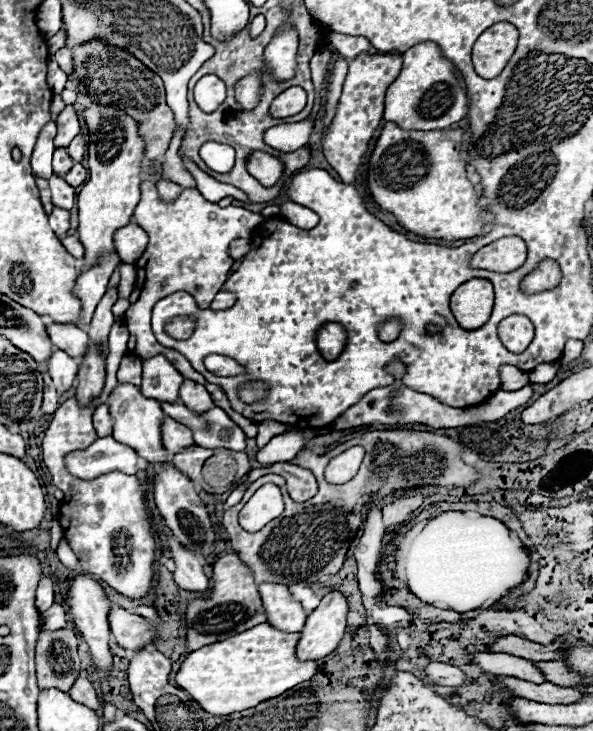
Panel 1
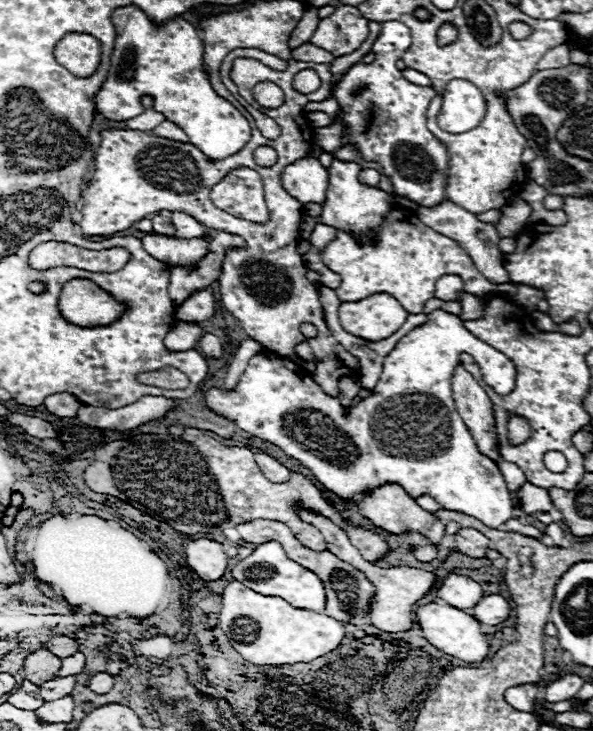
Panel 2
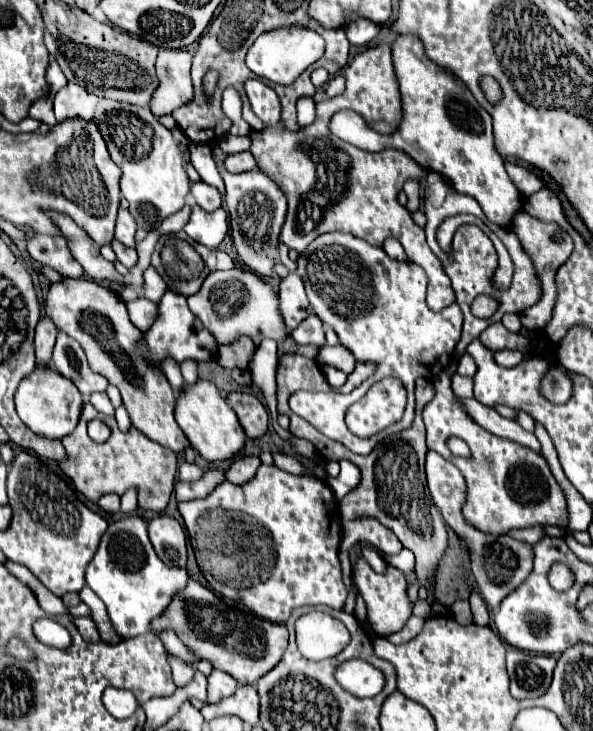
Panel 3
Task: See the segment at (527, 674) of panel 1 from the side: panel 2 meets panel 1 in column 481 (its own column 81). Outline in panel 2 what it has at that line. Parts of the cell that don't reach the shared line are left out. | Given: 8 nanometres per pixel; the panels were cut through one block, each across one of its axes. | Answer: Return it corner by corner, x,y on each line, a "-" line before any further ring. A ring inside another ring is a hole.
76,652
68,658
62,658
62,666
58,670
60,676
72,676
72,674
80,674
82,668
84,668
84,654
82,652

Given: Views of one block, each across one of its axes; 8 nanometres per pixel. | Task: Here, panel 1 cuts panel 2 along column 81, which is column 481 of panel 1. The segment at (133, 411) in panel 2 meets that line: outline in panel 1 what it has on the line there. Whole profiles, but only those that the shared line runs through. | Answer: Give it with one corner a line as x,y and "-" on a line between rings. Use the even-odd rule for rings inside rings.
400,382
392,384
392,386
384,386
382,388
374,388
368,394
362,396
360,402
356,402
352,408
348,408
344,414
340,414
334,422
332,428
334,430
346,430
352,426
366,426
366,424
426,424
432,428
458,428
458,426
474,426
478,422
496,422
500,418
504,418
510,410
518,408
518,406
526,406
528,400
532,396
532,388
530,384
526,384
520,390
502,390
498,388
490,398
486,406
470,406
470,408
452,408
446,404
440,404
436,398
428,396
428,394
420,394
414,392
406,386
402,386

